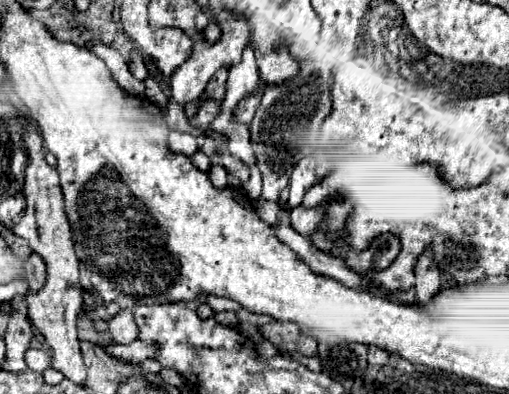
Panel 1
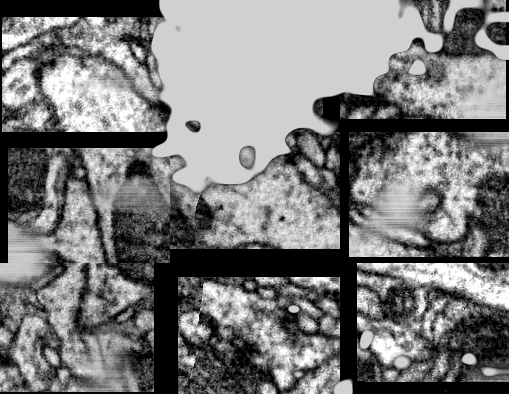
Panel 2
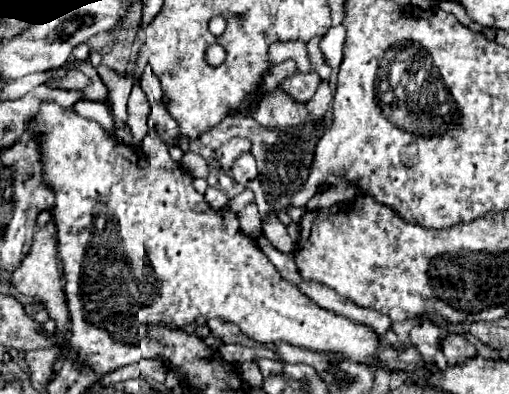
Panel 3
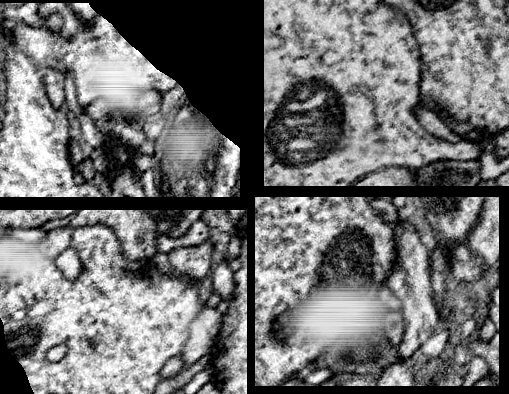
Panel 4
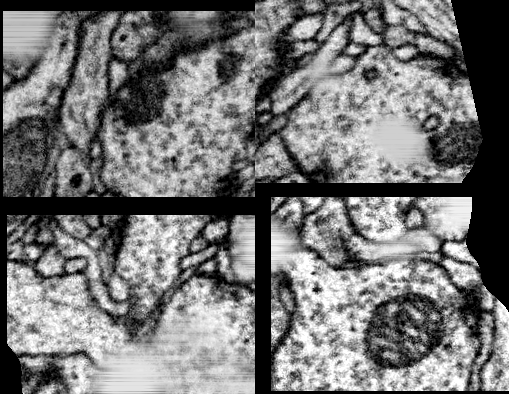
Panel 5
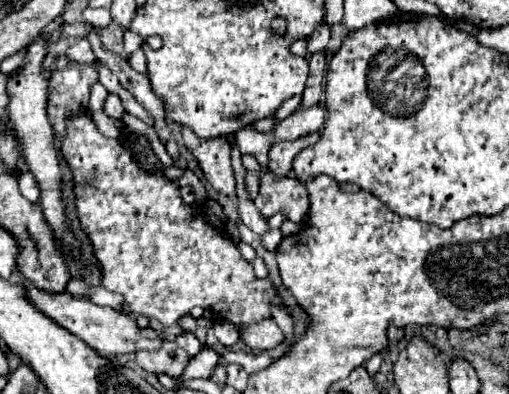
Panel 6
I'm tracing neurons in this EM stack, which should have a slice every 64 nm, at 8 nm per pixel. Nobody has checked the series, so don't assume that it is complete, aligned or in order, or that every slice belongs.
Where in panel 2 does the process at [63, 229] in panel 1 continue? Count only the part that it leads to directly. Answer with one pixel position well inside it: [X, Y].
[77, 241]

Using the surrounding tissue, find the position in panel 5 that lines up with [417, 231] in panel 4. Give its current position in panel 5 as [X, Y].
[65, 114]

